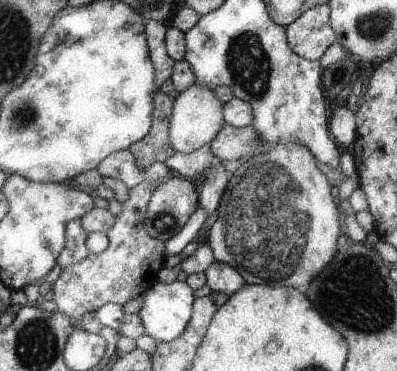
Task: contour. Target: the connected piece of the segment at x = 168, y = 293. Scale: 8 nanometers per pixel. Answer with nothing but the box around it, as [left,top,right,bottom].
[140,280,196,344]

